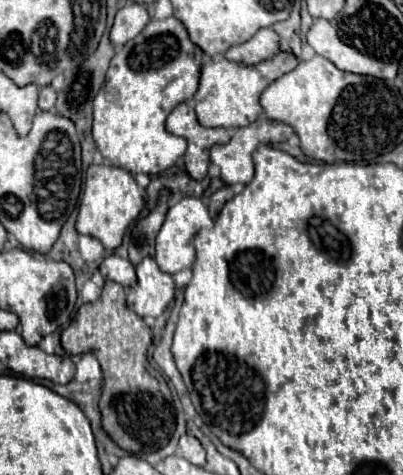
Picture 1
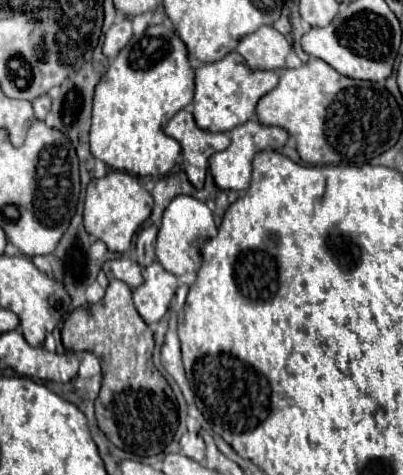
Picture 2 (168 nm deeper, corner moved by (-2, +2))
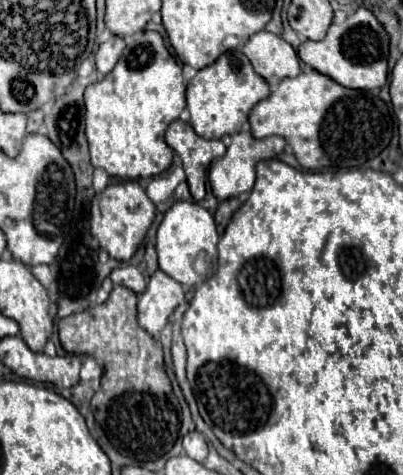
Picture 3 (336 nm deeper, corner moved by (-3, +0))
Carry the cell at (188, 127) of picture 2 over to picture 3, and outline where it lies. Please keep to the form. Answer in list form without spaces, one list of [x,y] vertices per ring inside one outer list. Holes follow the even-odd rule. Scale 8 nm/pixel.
[[[175,120],[169,124],[165,134],[167,144],[183,160],[183,170],[187,174],[187,184],[195,200],[205,197],[205,178],[213,158],[219,158],[227,152],[221,140],[207,140],[195,134],[189,122]]]

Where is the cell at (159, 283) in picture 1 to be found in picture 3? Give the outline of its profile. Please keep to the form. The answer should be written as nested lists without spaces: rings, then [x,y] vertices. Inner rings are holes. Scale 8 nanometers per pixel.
[[[157,270],[147,284],[147,290],[139,294],[137,312],[139,312],[139,326],[145,328],[149,334],[157,334],[165,328],[171,312],[185,300],[183,286],[167,276],[165,272]]]

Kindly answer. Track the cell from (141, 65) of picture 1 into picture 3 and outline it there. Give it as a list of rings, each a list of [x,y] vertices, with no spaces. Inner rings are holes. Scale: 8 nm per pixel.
[[[145,30],[139,38],[129,40],[115,68],[103,76],[103,80],[87,86],[85,108],[85,134],[89,140],[91,164],[95,168],[103,168],[109,176],[131,180],[163,174],[173,162],[173,150],[165,142],[165,130],[185,108],[185,80],[181,64],[167,50],[163,36],[159,32]]]

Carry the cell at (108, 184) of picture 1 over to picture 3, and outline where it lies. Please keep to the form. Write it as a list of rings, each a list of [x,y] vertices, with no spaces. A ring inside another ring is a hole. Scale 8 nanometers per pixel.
[[[135,180],[109,184],[103,192],[97,192],[91,200],[91,232],[99,240],[99,246],[109,252],[111,258],[127,262],[141,240],[147,234],[155,218],[155,204],[147,198],[145,190]]]

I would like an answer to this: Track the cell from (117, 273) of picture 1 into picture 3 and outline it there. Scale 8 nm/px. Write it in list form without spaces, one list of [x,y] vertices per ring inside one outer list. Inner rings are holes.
[[[121,266],[121,268],[115,268],[109,278],[113,280],[113,284],[121,284],[137,294],[141,294],[145,290],[145,278],[141,274],[141,270],[137,266]]]

